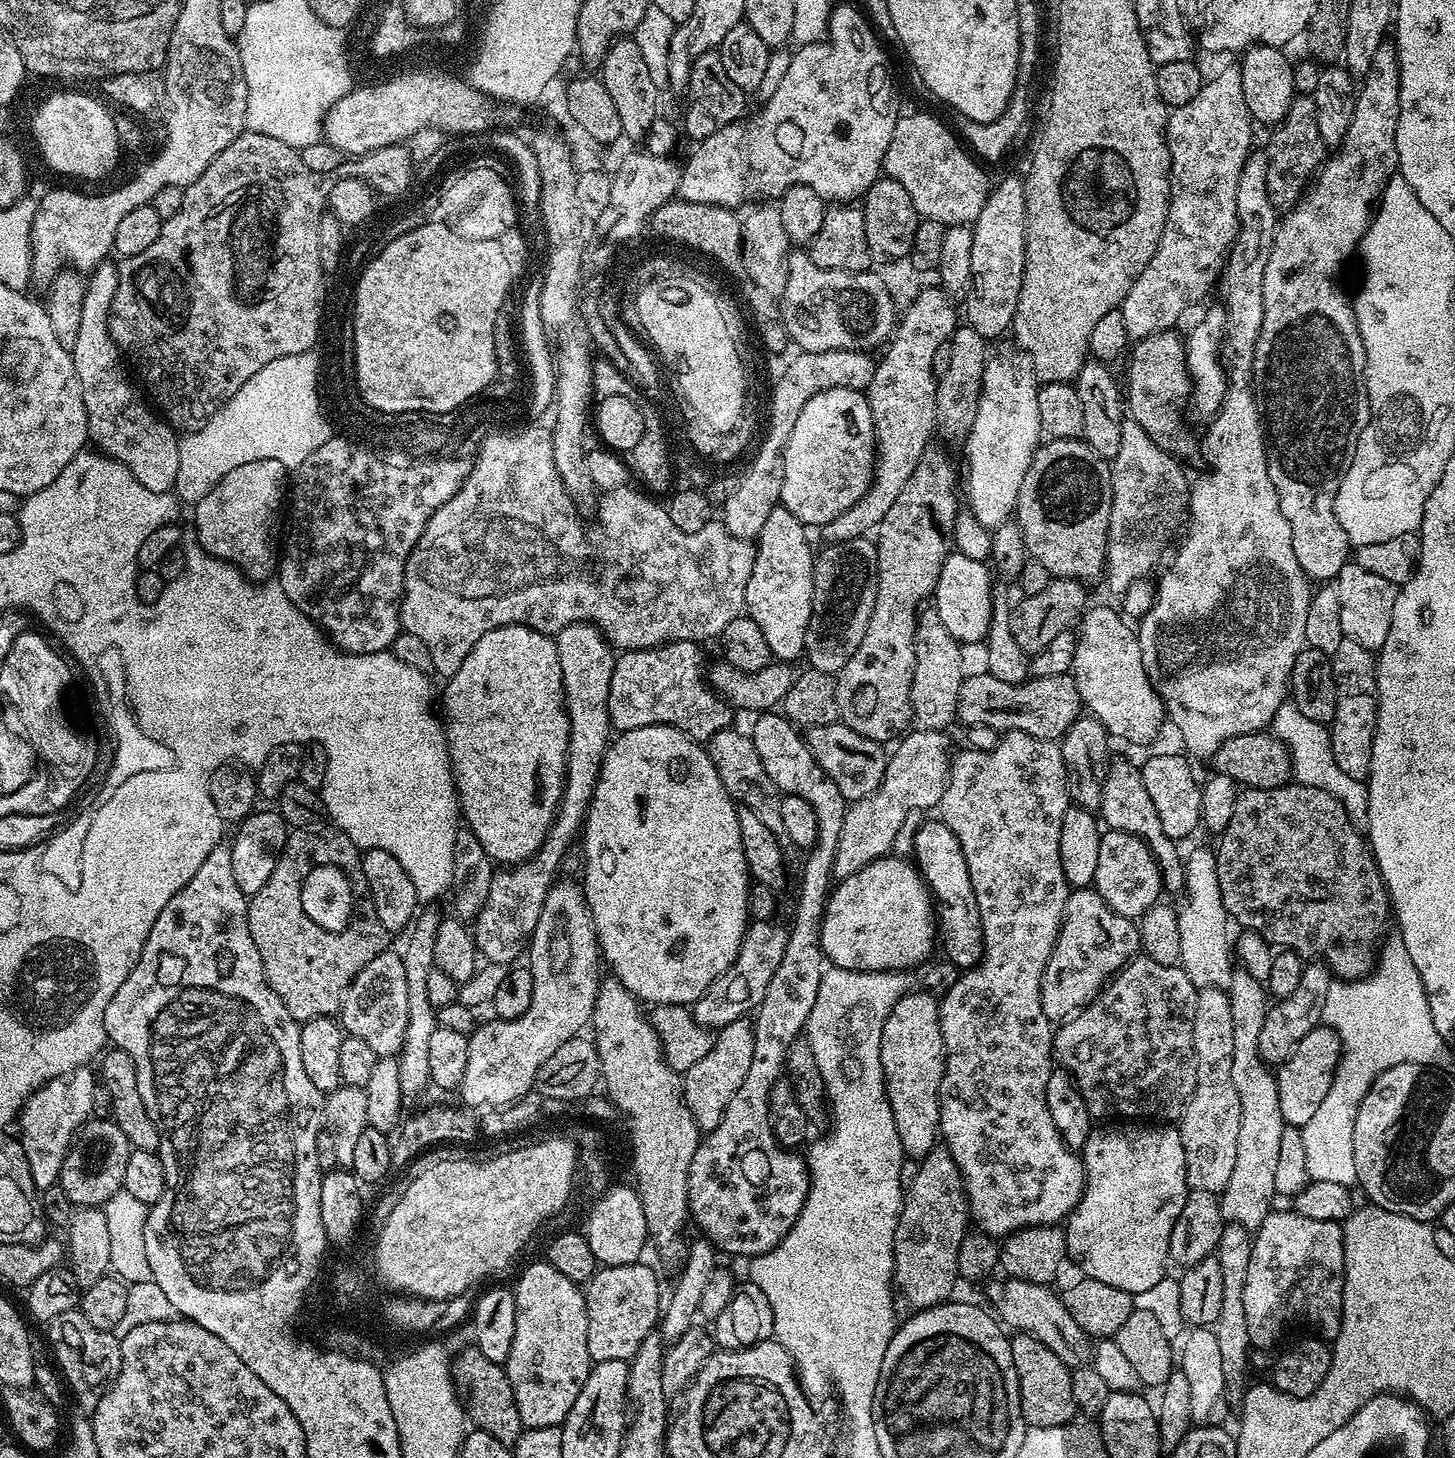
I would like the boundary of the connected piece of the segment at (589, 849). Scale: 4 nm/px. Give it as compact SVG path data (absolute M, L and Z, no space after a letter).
M655 724L654 726L642 726L635 728L629 732L621 732L609 743L608 751L604 754L604 761L600 764L600 773L596 776L596 785L592 791L592 801L588 803L588 812L582 823L582 838L584 834L584 881L582 887L584 890L584 901L588 904L588 912L592 915L592 925L596 931L596 942L600 946L600 955L603 963L612 967L612 972L616 975L616 984L624 988L637 1001L645 1002L649 1000L649 1005L657 1004L682 1004L691 1006L697 1000L702 998L702 994L706 994L706 990L720 975L730 967L734 962L734 958L738 954L738 950L742 946L742 938L744 932L750 923L748 915L748 890L750 887L750 877L748 867L746 866L746 854L742 854L742 834L738 830L738 814L736 813L737 805L732 799L732 795L726 790L726 786L722 786L722 778L718 774L718 770L714 766L714 762L708 756L707 751L697 741L691 740L684 732L679 732L677 728L671 728L669 724Z

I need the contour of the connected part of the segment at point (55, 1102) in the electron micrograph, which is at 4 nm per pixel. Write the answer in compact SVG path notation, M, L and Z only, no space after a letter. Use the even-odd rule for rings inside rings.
M91 1067L75 1068L73 1072L67 1072L66 1075L43 1084L21 1108L18 1117L18 1143L24 1147L30 1174L37 1189L49 1188L59 1181L69 1148L72 1147L80 1129L93 1115L91 1112L92 1103L96 1100L96 1088L98 1092L98 1080Z

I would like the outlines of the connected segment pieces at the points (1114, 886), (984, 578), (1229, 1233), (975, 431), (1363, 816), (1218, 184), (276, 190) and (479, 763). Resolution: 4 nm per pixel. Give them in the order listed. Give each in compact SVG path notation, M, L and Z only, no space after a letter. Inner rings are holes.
M1108 830L1101 835L1098 846L1098 870L1094 870L1092 884L1115 912L1131 920L1139 918L1161 899L1162 877L1159 864L1144 841L1134 834L1125 832Z
M953 551L938 574L934 607L938 618L942 618L942 626L946 626L946 630L950 630L950 634L960 641L961 645L983 641L990 630L994 589L993 573L990 568L988 573L987 567L989 568L989 565L983 559L963 556L962 553Z
M1231 1222L1225 1223L1222 1230L1222 1238L1218 1242L1215 1250L1216 1261L1222 1266L1222 1307L1216 1323L1211 1325L1214 1338L1218 1338L1218 1347L1220 1347L1222 1357L1222 1374L1226 1377L1226 1386L1224 1387L1224 1397L1228 1403L1229 1409L1240 1410L1244 1406L1244 1393L1246 1391L1246 1383L1244 1379L1248 1376L1248 1352L1250 1353L1250 1345L1252 1339L1246 1330L1246 1270L1250 1270L1250 1254L1252 1253L1252 1242L1254 1236L1249 1229L1240 1227L1239 1224Z
M993 355L984 366L984 381L980 387L980 397L978 398L978 408L974 414L974 426L967 434L966 443L968 443L968 504L973 516L982 522L986 529L993 530L1010 520L1015 513L1016 503L1018 502L1018 490L1022 490L1022 478L1026 478L1026 470L1030 470L1030 462L1034 458L1036 449L1041 443L1040 427L1038 426L1038 394L1036 393L1038 384L1032 375L1032 369L1027 363L1019 364L1012 356Z
M1285 706L1276 711L1276 717L1271 722L1271 731L1288 748L1292 755L1292 774L1295 783L1314 786L1318 790L1326 790L1335 803L1346 810L1350 822L1357 826L1368 822L1368 786L1365 781L1350 778L1350 774L1342 774L1334 762L1334 754L1330 747L1330 736L1322 730L1321 725L1311 724L1295 706Z
M1239 67L1224 68L1217 74L1213 80L1205 79L1198 94L1191 98L1190 102L1185 105L1173 107L1168 114L1168 149L1170 150L1170 158L1172 159L1172 174L1170 183L1172 185L1172 195L1168 198L1168 217L1166 218L1166 226L1162 230L1162 238L1158 242L1158 250L1154 254L1154 258L1150 258L1150 262L1146 266L1146 270L1139 272L1130 286L1130 294L1126 294L1123 304L1119 310L1122 314L1122 322L1126 322L1126 334L1129 341L1135 342L1145 340L1148 336L1153 336L1159 332L1166 332L1177 327L1176 323L1180 320L1180 315L1187 308L1192 308L1208 291L1217 287L1220 274L1224 270L1224 261L1228 259L1228 252L1232 248L1233 242L1236 240L1236 233L1240 230L1238 222L1238 210L1236 209L1236 195L1238 194L1238 182L1242 166L1248 160L1250 153L1253 151L1252 145L1252 128L1254 129L1254 121L1248 113L1246 106L1246 98L1242 94L1242 74Z
M245 130L234 138L234 142L230 142L230 146L226 146L226 150L222 150L222 154L212 159L210 166L202 170L198 179L184 189L178 214L165 220L158 239L147 250L142 250L142 254L126 256L119 261L118 290L114 290L108 329L121 353L131 363L132 360L136 363L136 368L144 379L143 387L152 391L151 399L162 413L163 419L181 433L197 432L227 400L234 398L234 394L242 390L247 380L254 378L254 374L262 370L262 366L270 366L270 362L284 358L285 353L302 354L301 348L306 351L315 348L313 336L317 316L320 313L320 302L326 295L326 273L322 270L322 258L318 254L318 226L326 211L324 183L317 172L310 170L310 166L302 162L297 149L286 146L286 142L278 142L278 138Z
M507 624L501 628L495 628L472 647L462 666L458 666L458 674L447 677L445 684L448 685L444 688L442 727L448 741L448 760L452 764L452 779L456 782L458 808L462 813L463 823L468 825L477 836L491 861L500 866L523 864L542 846L548 827L552 825L552 819L556 816L560 796L564 793L564 767L568 761L568 735L571 726L568 724L567 710L564 706L562 670L559 669L556 641L551 635L535 632L525 624Z

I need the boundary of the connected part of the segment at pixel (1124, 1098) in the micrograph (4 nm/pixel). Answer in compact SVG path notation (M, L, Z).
M1140 954L1128 961L1107 984L1101 988L1096 998L1089 1002L1085 1008L1080 1009L1074 1016L1068 1017L1055 1029L1054 1032L1054 1056L1060 1060L1065 1069L1071 1072L1076 1087L1080 1089L1082 1098L1086 1102L1088 1112L1093 1118L1100 1116L1120 1116L1116 1118L1143 1118L1148 1122L1172 1122L1183 1113L1188 1104L1188 1099L1194 1094L1196 1085L1196 1055L1194 1054L1194 1030L1192 1029L1192 1019L1196 1009L1196 993L1198 987L1192 981L1184 969L1171 964L1162 966L1162 962L1154 962L1148 956Z

